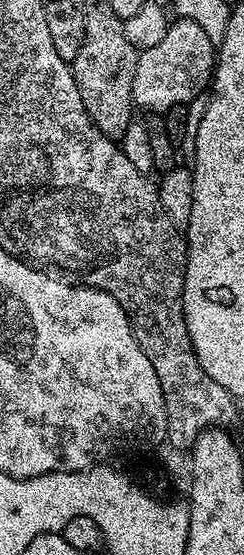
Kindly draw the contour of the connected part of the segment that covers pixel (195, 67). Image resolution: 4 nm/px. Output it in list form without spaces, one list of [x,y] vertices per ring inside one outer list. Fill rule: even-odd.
[[[181,17],[175,18],[173,22],[170,24],[170,28],[168,29],[168,33],[164,33],[164,37],[162,40],[158,42],[156,45],[152,45],[152,49],[148,49],[147,51],[141,52],[138,57],[138,64],[136,65],[136,77],[132,83],[132,91],[134,97],[134,105],[135,108],[142,109],[142,107],[147,107],[147,112],[150,113],[166,113],[166,110],[169,107],[174,107],[177,103],[190,103],[194,98],[197,97],[198,94],[201,93],[202,90],[209,88],[211,86],[213,77],[214,77],[214,64],[216,62],[216,43],[215,40],[210,39],[208,37],[208,33],[204,33],[204,29],[200,29],[200,25],[196,25],[196,21],[192,21],[191,19],[183,19]]]

